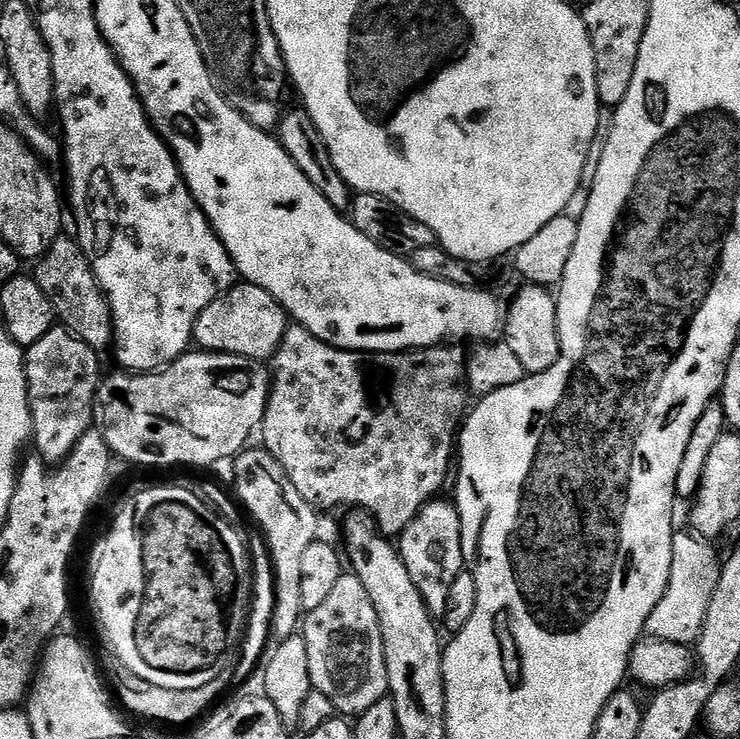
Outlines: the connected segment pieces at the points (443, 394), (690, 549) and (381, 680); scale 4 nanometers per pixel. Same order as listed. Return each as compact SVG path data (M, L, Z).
M293 323L280 343L280 349L270 361L272 377L272 392L268 396L266 414L258 429L262 447L270 453L286 470L286 478L294 482L294 490L306 498L317 510L323 508L340 508L343 504L352 510L359 510L371 517L377 531L381 535L396 538L414 522L414 518L427 504L441 495L440 487L448 476L448 467L454 464L454 449L458 444L458 429L462 417L469 411L469 389L466 387L466 356L459 352L456 346L437 346L435 348L413 348L411 352L348 352L344 348L335 348L322 342L310 330L301 324Z
M673 531L670 582L666 594L662 594L662 602L654 606L644 627L649 637L689 646L695 645L700 639L706 610L710 606L710 598L714 594L714 586L718 582L722 567L721 561L716 561L715 550L708 544L711 543L697 538L691 531Z
M355 574L340 576L334 591L322 601L322 606L303 617L302 635L306 642L306 658L310 658L313 689L326 694L337 713L359 718L374 706L374 702L388 696L386 654L378 610L374 610L374 602L370 602L362 578Z

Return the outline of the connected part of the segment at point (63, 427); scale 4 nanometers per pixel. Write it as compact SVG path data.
M63 326L51 328L46 338L38 338L34 346L26 349L24 369L28 379L28 405L32 411L31 443L36 443L35 455L46 464L57 465L68 457L74 446L82 438L82 434L93 431L96 419L96 392L100 388L102 371L100 372L101 353L86 342L82 342L72 331Z

